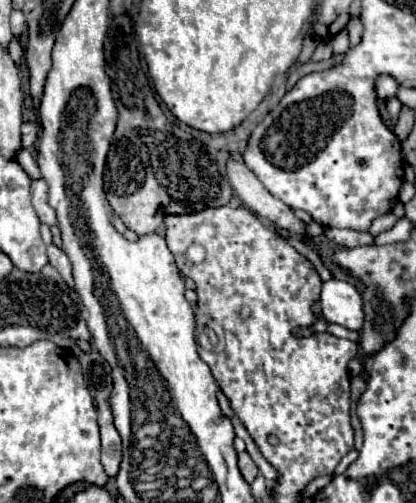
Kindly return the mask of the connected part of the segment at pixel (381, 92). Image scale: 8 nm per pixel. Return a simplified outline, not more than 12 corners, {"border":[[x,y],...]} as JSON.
{"border":[[377,75],[375,89],[381,99],[397,93],[391,75]]}

